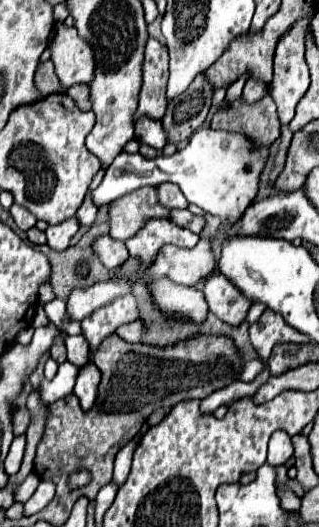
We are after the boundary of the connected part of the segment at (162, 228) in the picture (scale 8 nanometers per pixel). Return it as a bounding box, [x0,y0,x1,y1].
[125,220,199,274]

